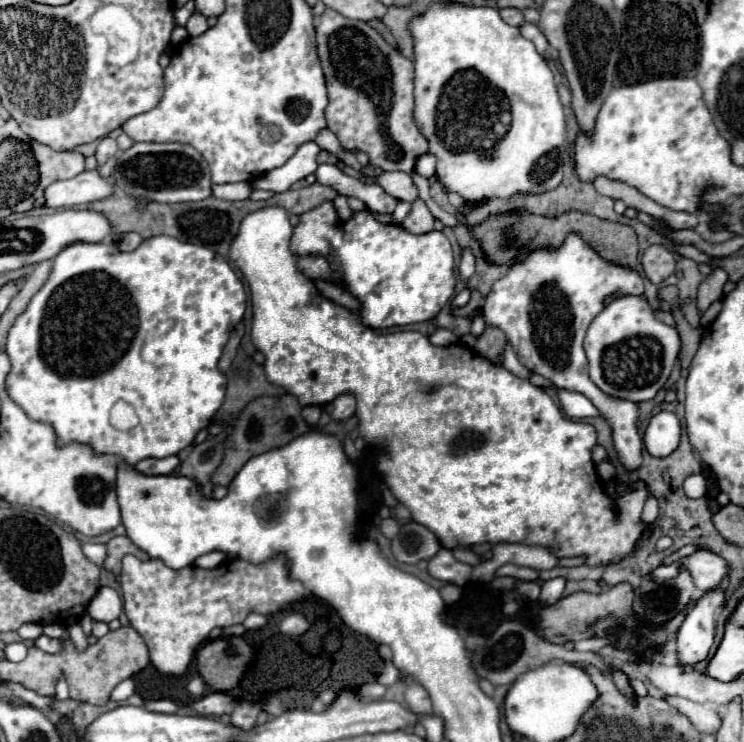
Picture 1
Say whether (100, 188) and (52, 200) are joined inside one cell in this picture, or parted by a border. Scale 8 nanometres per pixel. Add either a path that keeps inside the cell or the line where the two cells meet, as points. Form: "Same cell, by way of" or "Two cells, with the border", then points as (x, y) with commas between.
Same cell, by way of (76, 196)

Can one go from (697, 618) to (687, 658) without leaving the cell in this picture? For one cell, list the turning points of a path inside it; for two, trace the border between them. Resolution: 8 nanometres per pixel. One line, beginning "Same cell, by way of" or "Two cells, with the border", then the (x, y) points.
Same cell, by way of (692, 632), (689, 649)

